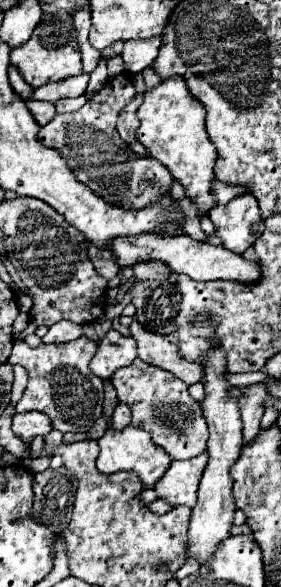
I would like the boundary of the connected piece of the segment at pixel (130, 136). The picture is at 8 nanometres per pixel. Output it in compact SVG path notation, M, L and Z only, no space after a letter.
M136 94L132 102L126 104L126 108L118 116L118 134L120 138L130 144L136 140L136 130L138 130L138 118L136 118L136 108L142 104L142 94Z

